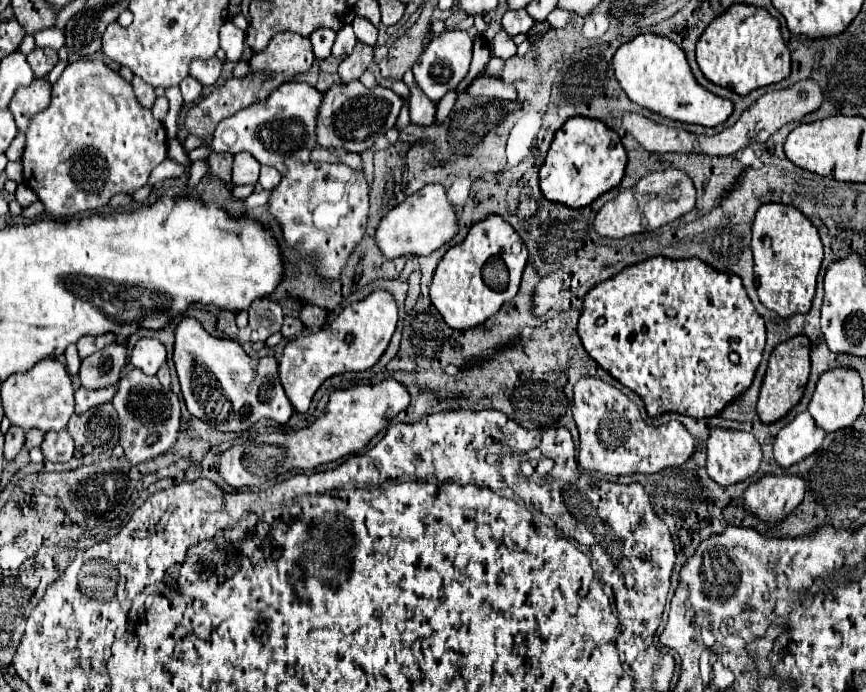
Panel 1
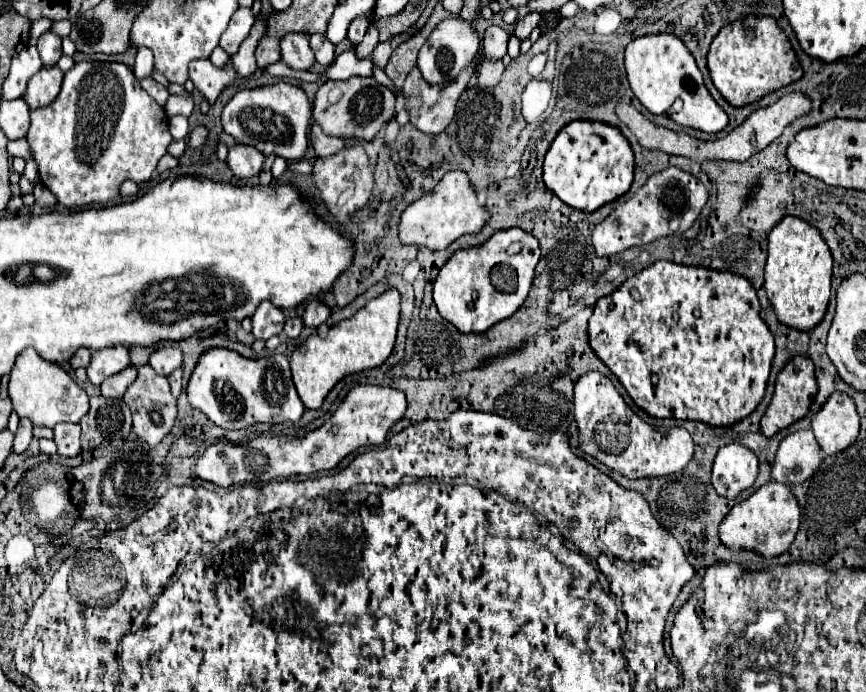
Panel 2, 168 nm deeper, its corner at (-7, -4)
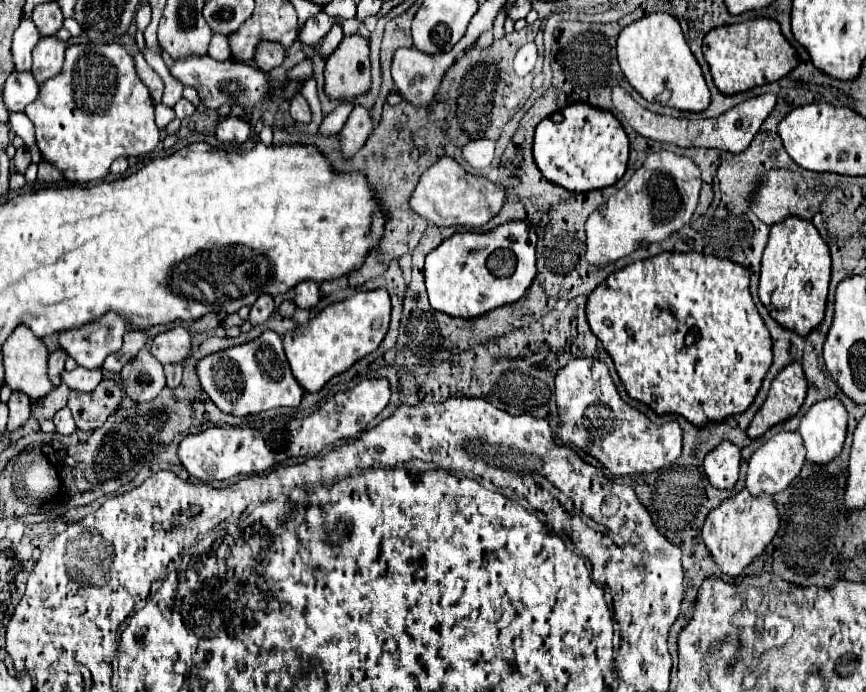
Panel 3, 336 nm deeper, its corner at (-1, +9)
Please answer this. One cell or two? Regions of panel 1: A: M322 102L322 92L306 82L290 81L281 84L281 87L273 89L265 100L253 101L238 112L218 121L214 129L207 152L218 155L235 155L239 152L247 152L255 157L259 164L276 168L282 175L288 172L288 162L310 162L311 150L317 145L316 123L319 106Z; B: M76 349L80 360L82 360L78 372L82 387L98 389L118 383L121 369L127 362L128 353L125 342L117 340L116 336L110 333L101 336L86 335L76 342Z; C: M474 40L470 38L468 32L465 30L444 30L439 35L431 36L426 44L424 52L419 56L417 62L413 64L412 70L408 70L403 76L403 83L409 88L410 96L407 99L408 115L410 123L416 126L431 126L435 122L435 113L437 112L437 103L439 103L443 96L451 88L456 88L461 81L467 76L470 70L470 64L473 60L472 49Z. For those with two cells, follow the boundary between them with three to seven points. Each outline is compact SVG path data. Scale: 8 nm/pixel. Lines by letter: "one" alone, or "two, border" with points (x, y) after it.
A: one
B: two, border (117, 340), (95, 351), (82, 361)
C: two, border (412, 70), (417, 85), (436, 103)

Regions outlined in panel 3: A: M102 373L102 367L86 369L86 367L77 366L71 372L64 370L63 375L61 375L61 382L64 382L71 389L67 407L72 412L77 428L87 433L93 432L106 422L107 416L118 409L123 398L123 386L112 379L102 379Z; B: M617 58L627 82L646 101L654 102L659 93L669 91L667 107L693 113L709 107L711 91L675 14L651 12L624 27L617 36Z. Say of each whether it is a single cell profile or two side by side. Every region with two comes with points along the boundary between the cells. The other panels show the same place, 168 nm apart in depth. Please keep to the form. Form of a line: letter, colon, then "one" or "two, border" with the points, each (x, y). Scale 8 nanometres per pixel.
A: two, border (102, 379), (91, 390), (71, 390)
B: one

